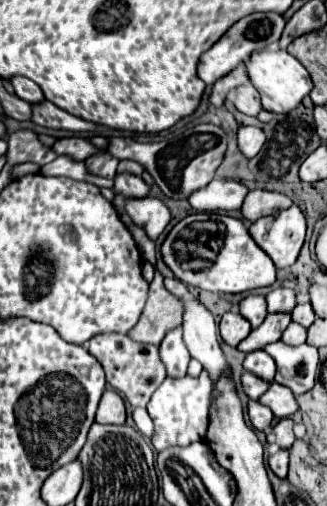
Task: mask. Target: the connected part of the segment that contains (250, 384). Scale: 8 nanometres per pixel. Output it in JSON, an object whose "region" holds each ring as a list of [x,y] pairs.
{"region":[[[244,372],[244,374],[242,374],[242,388],[244,388],[244,392],[248,394],[250,400],[258,400],[258,398],[270,388],[270,382],[260,380],[260,378],[254,376],[252,372]]]}

